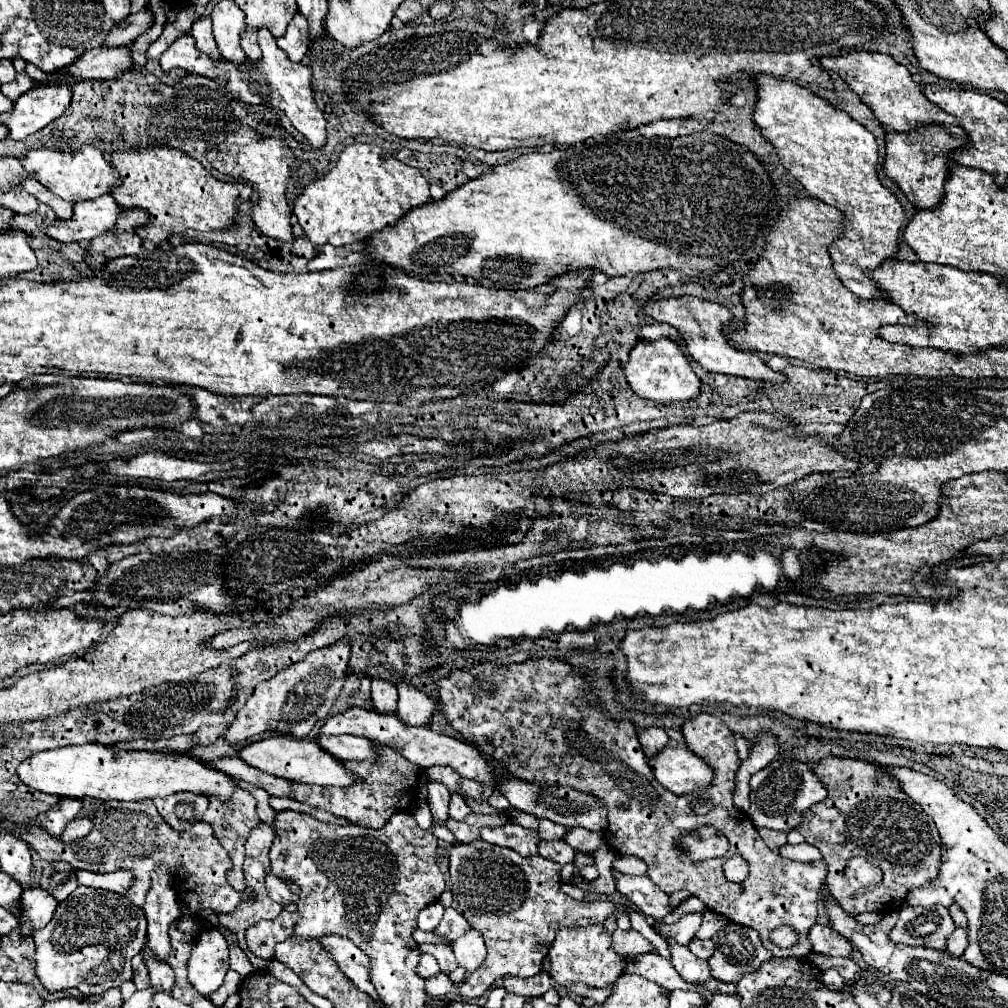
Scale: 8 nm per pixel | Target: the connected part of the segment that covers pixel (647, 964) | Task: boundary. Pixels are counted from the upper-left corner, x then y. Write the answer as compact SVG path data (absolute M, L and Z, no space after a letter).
M640 954L632 960L628 960L628 968L626 968L628 974L640 974L644 976L646 980L652 980L668 990L674 990L674 988L690 988L690 990L700 990L700 986L692 984L688 986L676 972L676 968L672 966L670 960L662 958L660 954Z

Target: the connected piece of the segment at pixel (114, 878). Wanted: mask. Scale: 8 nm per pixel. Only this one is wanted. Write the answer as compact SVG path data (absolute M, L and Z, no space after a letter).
M116 870L116 872L76 872L78 884L82 886L92 886L92 888L102 888L118 894L126 894L126 890L132 886L134 878L130 870Z

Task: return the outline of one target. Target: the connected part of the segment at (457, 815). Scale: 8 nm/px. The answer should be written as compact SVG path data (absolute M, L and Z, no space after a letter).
M452 793L449 802L449 817L454 820L464 820L470 814L470 808L466 806L464 798L460 794Z

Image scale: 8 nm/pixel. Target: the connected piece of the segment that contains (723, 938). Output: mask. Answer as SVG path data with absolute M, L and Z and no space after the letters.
M726 924L712 936L712 942L716 950L708 964L712 978L722 982L738 982L746 972L756 970L764 960L772 958L756 930L740 924Z

